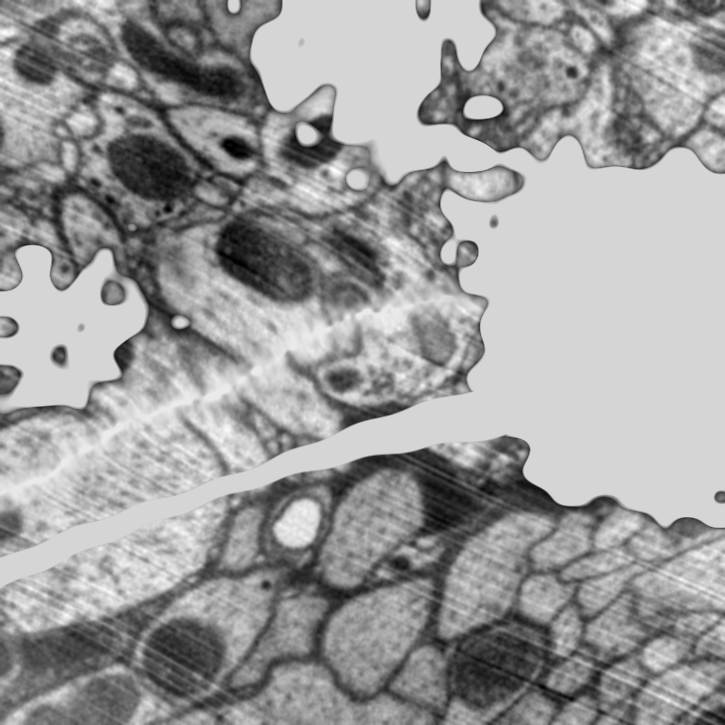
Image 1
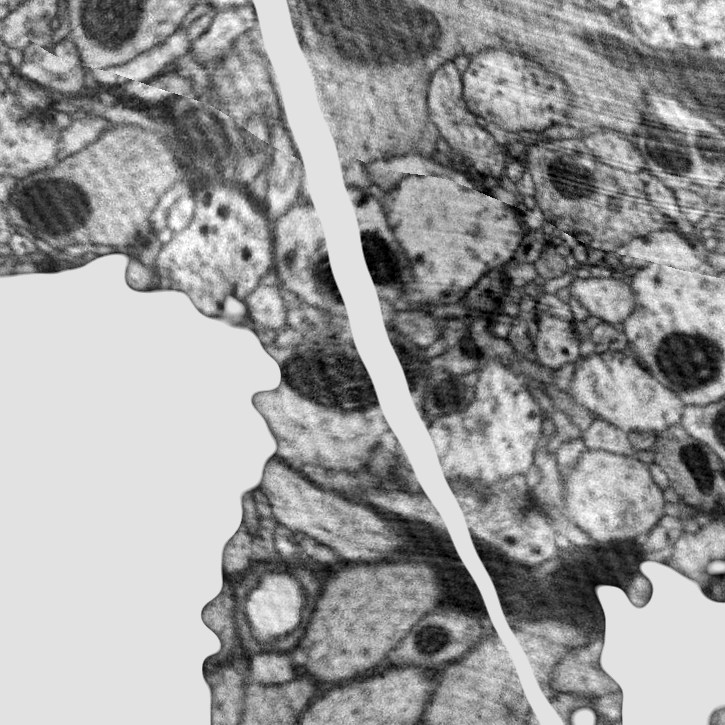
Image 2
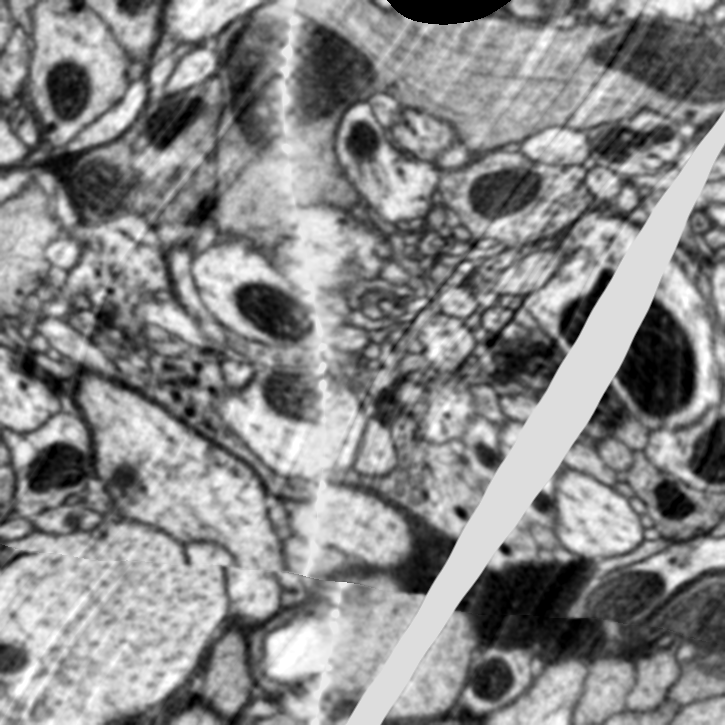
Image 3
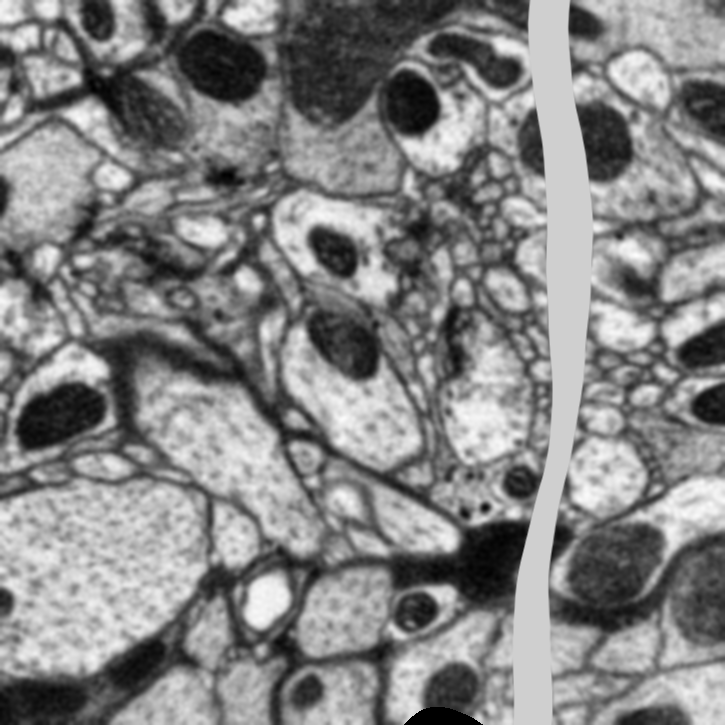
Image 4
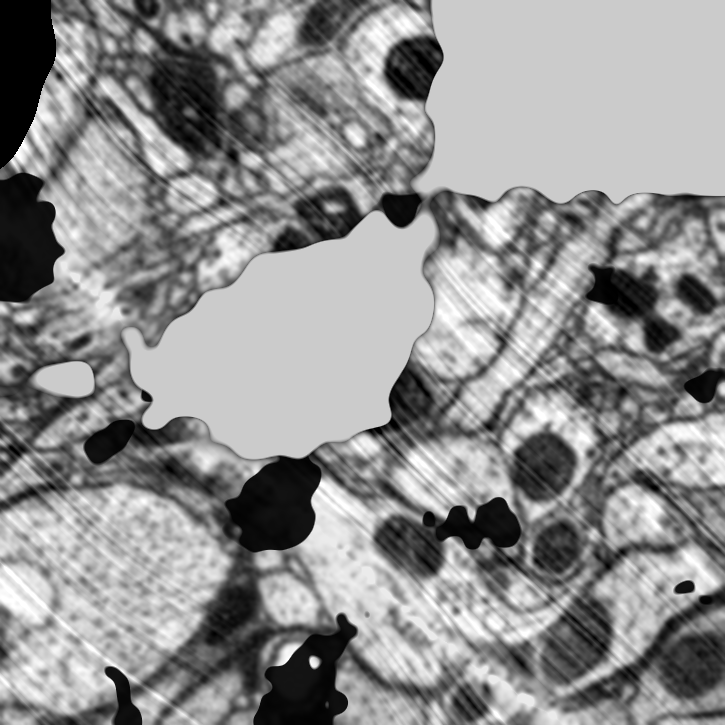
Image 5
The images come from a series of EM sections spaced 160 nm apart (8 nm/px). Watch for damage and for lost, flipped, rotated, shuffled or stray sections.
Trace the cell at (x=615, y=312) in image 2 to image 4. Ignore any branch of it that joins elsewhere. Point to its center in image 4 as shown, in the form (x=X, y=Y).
(x=687, y=276)

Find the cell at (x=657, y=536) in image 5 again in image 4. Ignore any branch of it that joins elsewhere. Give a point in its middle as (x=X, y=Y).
(x=608, y=479)

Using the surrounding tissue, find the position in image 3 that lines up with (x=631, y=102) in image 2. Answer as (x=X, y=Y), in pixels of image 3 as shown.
(x=584, y=97)

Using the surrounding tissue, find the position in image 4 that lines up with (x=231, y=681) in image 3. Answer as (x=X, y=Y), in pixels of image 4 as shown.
(x=227, y=616)

